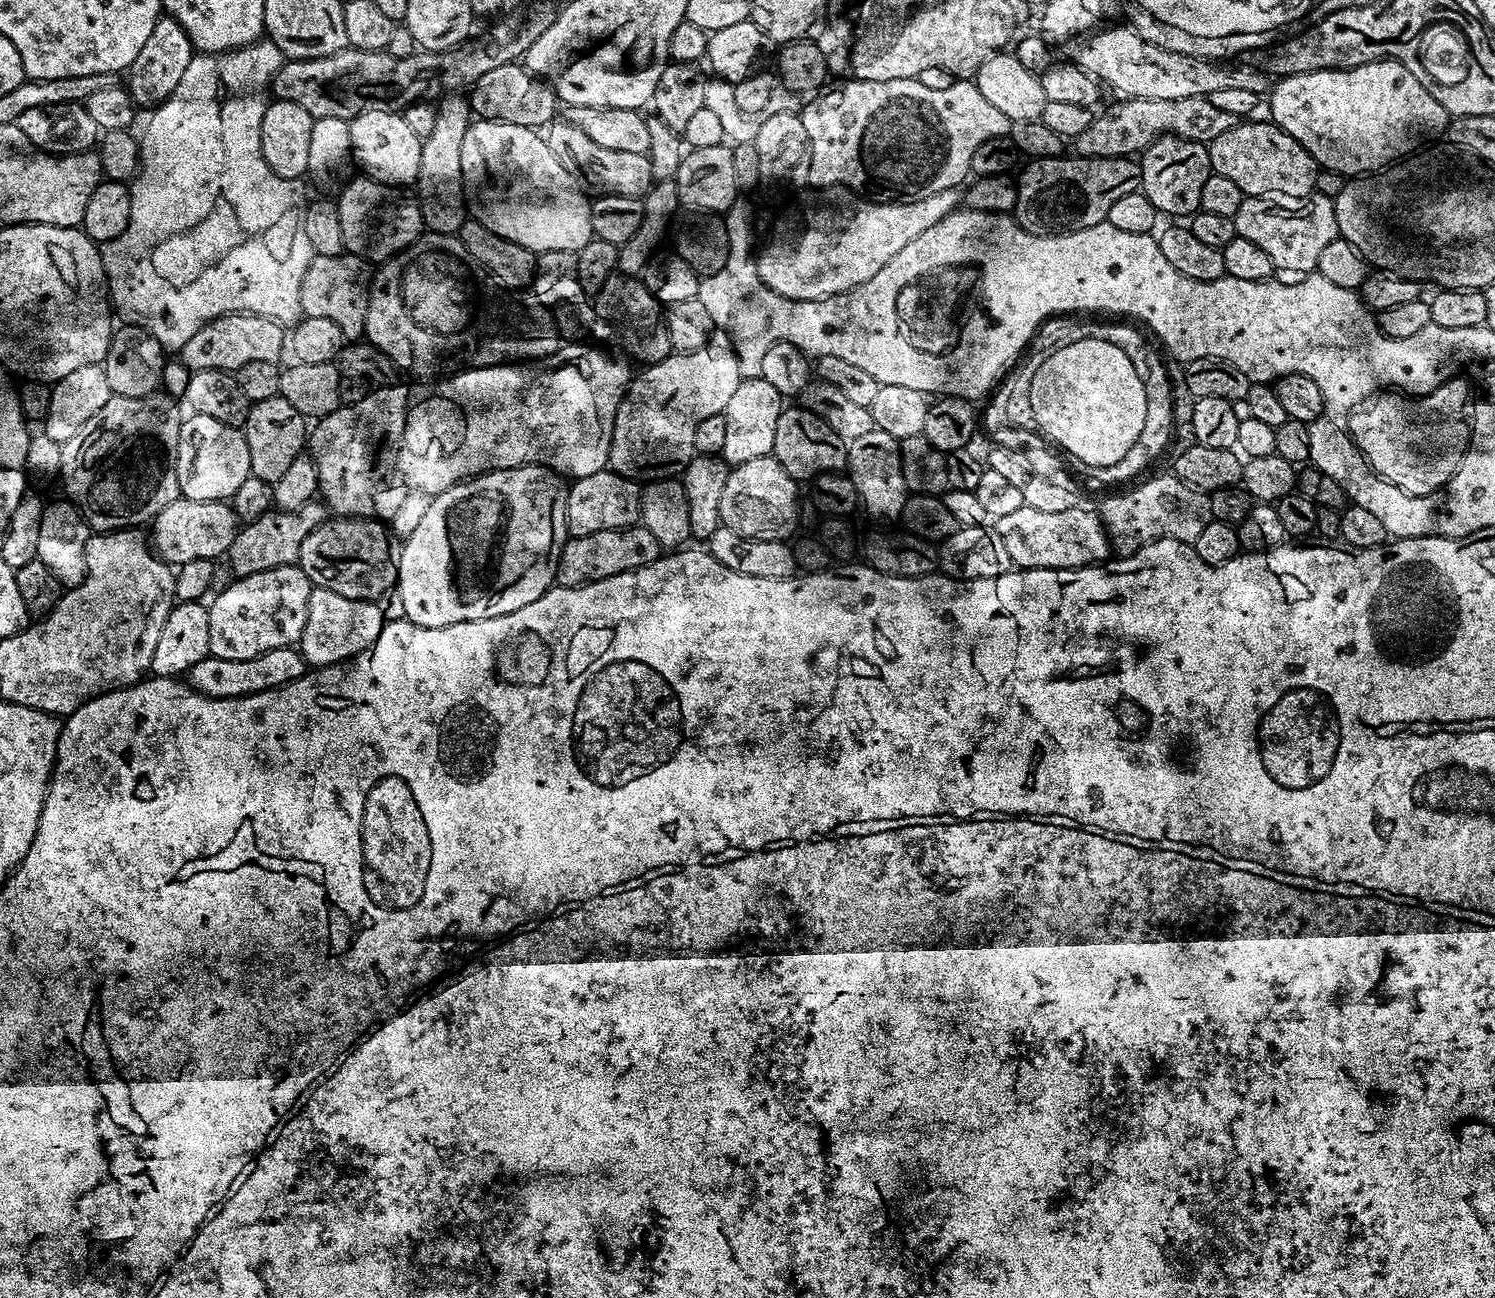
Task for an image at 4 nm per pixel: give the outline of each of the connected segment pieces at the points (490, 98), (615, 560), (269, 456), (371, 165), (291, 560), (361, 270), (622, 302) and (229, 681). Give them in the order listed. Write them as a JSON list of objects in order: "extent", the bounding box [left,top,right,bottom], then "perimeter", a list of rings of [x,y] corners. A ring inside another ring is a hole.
[{"extent":[470,62,558,130],"perimeter":[[[520,62],[497,66],[495,70],[482,74],[482,78],[471,84],[471,92],[470,107],[481,120],[497,120],[514,126],[540,130],[553,123],[558,116],[555,90],[539,76],[532,75]]]},{"extent":[555,526,662,588],"perimeter":[[[643,526],[598,530],[594,534],[573,536],[565,540],[562,554],[558,558],[555,583],[562,588],[577,588],[614,574],[638,570],[650,562],[660,559],[662,549],[658,538]]]},{"extent":[242,395,310,484],"perimeter":[[[276,395],[249,407],[242,431],[246,446],[250,446],[252,475],[262,478],[262,482],[273,484],[278,482],[278,478],[282,478],[284,471],[294,463],[294,458],[305,451],[306,441],[310,436],[310,424],[301,412],[294,410],[294,406],[286,402],[286,398]]]},{"extent":[348,110,422,186],"perimeter":[[[366,110],[358,114],[348,125],[352,155],[355,163],[365,168],[371,179],[389,186],[415,185],[420,177],[422,141],[410,126],[406,126],[400,112],[390,110]]]},{"extent":[226,499,329,578],"perimeter":[[[315,499],[293,512],[269,510],[258,518],[247,521],[237,531],[234,542],[226,553],[226,564],[231,575],[239,578],[250,574],[262,574],[262,570],[274,570],[287,564],[299,565],[302,542],[306,542],[309,534],[314,534],[314,530],[318,530],[318,526],[322,526],[329,519],[328,505]]]},{"extent":[300,254,374,342],"perimeter":[[[341,254],[339,256],[313,255],[306,274],[302,278],[300,312],[310,318],[326,318],[342,330],[345,341],[356,342],[364,336],[368,289],[372,287],[374,272],[363,256]]]},{"extent":[590,274,673,366],"perimeter":[[[613,274],[606,286],[602,286],[602,290],[595,293],[591,304],[594,310],[594,324],[590,336],[593,341],[601,340],[596,342],[617,348],[612,349],[617,353],[625,352],[620,354],[629,361],[637,360],[640,366],[657,364],[673,355],[665,309],[639,279]]]},{"extent":[186,646,310,698],"perimeter":[[[296,646],[266,650],[266,654],[262,654],[258,658],[246,658],[245,660],[218,658],[209,654],[205,660],[198,662],[198,666],[194,666],[187,672],[186,680],[194,691],[200,692],[204,696],[234,698],[274,690],[278,686],[286,686],[290,682],[302,678],[309,668],[310,665],[305,662],[299,647]]]}]

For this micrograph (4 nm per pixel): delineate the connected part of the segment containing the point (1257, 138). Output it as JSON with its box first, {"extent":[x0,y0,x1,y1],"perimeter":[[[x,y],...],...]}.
{"extent":[1207,122,1318,198],"perimeter":[[[1241,122],[1233,129],[1226,130],[1224,134],[1218,134],[1218,138],[1214,138],[1211,144],[1207,145],[1213,173],[1233,180],[1238,185],[1238,190],[1242,190],[1245,196],[1265,196],[1266,194],[1290,194],[1290,198],[1311,196],[1316,191],[1318,171],[1316,159],[1299,142],[1290,138],[1290,134],[1286,134],[1275,124],[1248,123],[1252,122]]]}

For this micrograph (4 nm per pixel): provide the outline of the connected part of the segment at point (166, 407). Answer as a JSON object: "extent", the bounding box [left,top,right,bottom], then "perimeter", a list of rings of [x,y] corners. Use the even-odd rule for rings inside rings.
{"extent":[59,390,182,533],"perimeter":[[[157,390],[151,396],[126,398],[114,396],[74,438],[64,443],[59,479],[64,480],[67,499],[79,508],[93,533],[132,530],[136,524],[147,525],[170,502],[181,499],[176,477],[176,451],[182,423],[181,405],[173,397]]]}

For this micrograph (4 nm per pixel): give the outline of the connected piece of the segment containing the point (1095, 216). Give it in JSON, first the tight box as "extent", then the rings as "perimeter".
{"extent":[1014,154,1141,236],"perimeter":[[[1061,154],[1041,156],[1026,164],[1016,185],[1014,219],[1035,236],[1057,236],[1103,224],[1118,198],[1141,191],[1139,163],[1126,156]]]}

